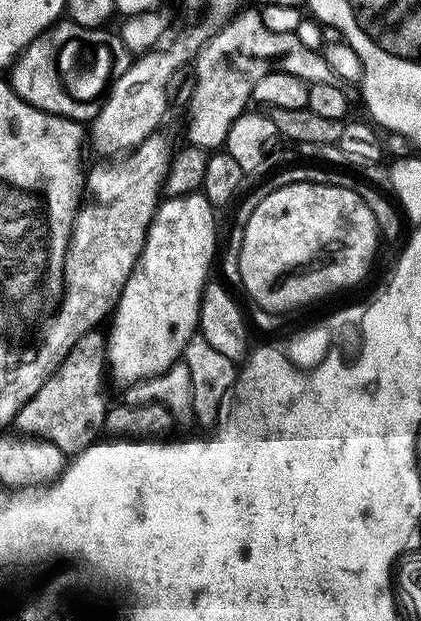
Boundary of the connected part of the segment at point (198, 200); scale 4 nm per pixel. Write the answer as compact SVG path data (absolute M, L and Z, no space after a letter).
M191 192L189 196L174 196L165 199L156 211L156 216L152 220L152 224L148 227L148 237L144 243L142 254L138 258L138 262L134 266L134 270L130 274L130 278L126 282L126 286L120 295L120 301L116 304L116 310L110 317L110 325L112 329L106 332L106 368L114 379L120 383L120 386L136 384L143 380L149 380L153 376L158 376L167 371L169 367L177 363L184 355L184 347L186 342L190 342L190 338L197 335L200 326L200 299L204 293L204 285L209 283L208 267L212 264L212 259L216 256L216 216L217 209L213 208L212 203L205 198L200 192Z

